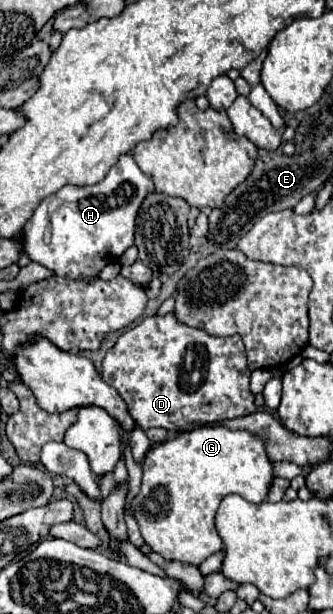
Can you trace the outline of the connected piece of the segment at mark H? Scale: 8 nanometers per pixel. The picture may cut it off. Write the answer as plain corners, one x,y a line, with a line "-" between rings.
123,155
101,183
89,187
67,185
45,197
23,227
23,249
31,261
41,263
55,275
67,279
97,277
107,263
117,261
133,245
137,211
151,191
151,177
137,167
131,155

